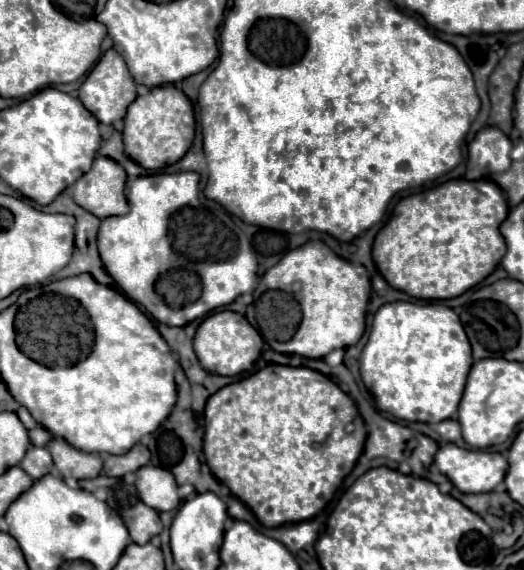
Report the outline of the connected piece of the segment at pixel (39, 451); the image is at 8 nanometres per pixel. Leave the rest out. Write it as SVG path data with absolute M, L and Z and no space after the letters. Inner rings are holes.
M30 447L24 461L20 461L20 467L32 477L40 479L52 471L52 457L46 447Z

